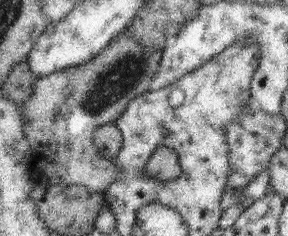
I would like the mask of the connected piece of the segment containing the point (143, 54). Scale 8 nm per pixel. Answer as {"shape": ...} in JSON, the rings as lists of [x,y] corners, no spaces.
{"shape":[[[127,33],[119,34],[100,53],[82,65],[69,67],[38,78],[33,83],[29,96],[21,105],[24,135],[32,155],[29,157],[31,183],[41,188],[54,185],[83,185],[96,192],[105,189],[121,176],[121,167],[110,159],[102,157],[93,142],[95,131],[104,124],[116,123],[117,117],[125,110],[127,103],[150,91],[150,81],[159,71],[163,52],[155,47],[144,48]]]}

